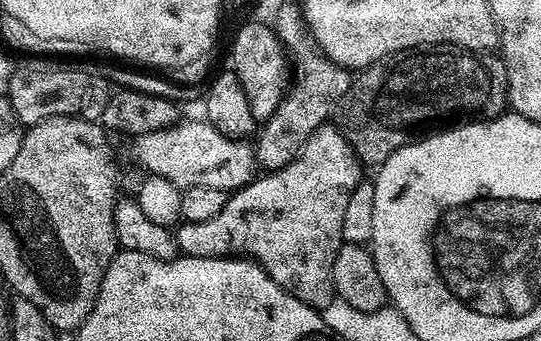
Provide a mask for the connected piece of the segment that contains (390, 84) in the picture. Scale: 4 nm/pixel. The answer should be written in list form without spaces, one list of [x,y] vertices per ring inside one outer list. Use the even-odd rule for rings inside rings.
[[[427,45],[397,51],[370,67],[361,68],[351,78],[348,93],[339,99],[332,119],[363,164],[380,165],[396,149],[429,132],[433,123],[461,125],[467,121],[499,119],[507,114],[509,101],[506,66],[497,54],[465,51],[463,47],[449,45]]]

